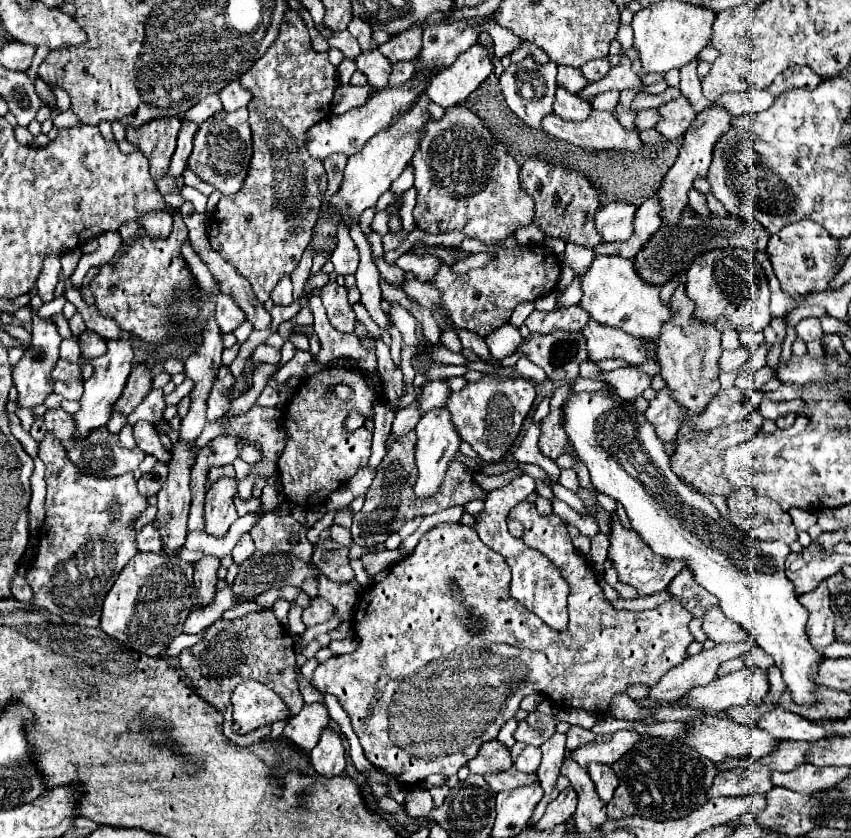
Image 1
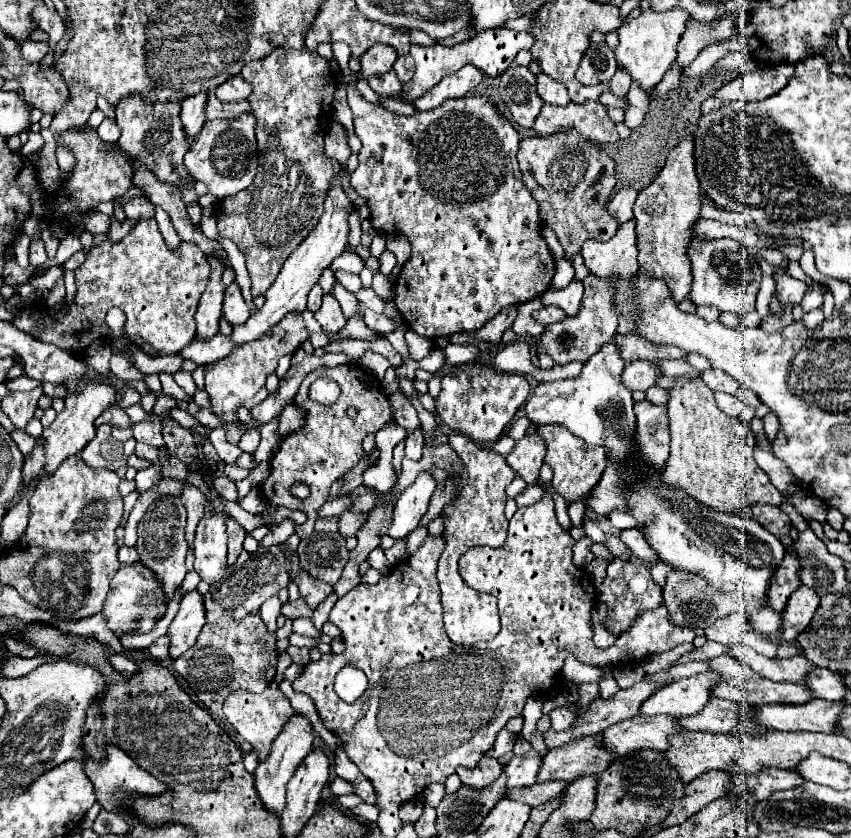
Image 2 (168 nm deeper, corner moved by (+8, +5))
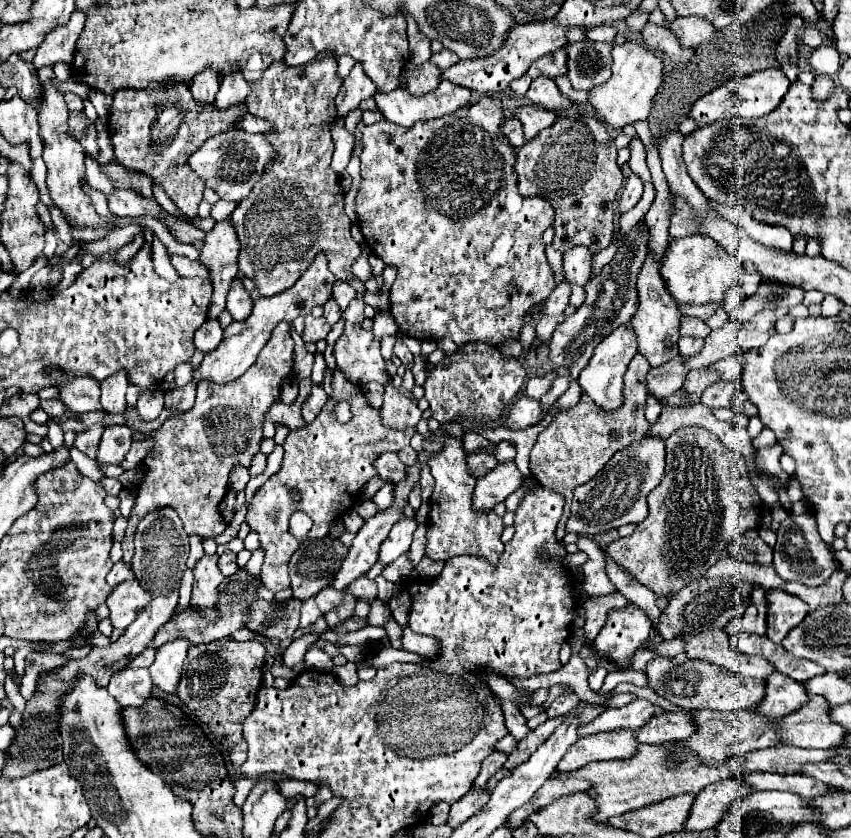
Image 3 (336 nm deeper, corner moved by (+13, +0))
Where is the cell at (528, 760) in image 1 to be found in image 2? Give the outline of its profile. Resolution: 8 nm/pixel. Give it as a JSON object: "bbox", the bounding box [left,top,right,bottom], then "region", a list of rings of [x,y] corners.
{"bbox":[506,750,542,788],"region":[[[530,750],[522,756],[514,756],[506,766],[506,774],[508,774],[506,788],[532,786],[536,782],[536,774],[538,774],[540,764],[542,764],[542,758],[534,750]]]}

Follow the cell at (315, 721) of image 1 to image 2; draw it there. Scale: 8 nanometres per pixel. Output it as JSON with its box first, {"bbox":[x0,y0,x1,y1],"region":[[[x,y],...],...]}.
{"bbox":[254,712,314,812],"region":[[[296,712],[288,724],[284,724],[284,730],[278,734],[278,738],[272,742],[272,750],[268,754],[268,758],[264,762],[258,764],[254,776],[256,776],[256,790],[258,790],[258,796],[262,800],[262,804],[268,808],[268,810],[274,810],[274,812],[282,812],[284,808],[284,800],[286,800],[286,782],[292,778],[296,766],[302,762],[304,756],[308,756],[308,752],[312,750],[312,744],[314,744],[314,728],[312,728],[312,722]]]}

